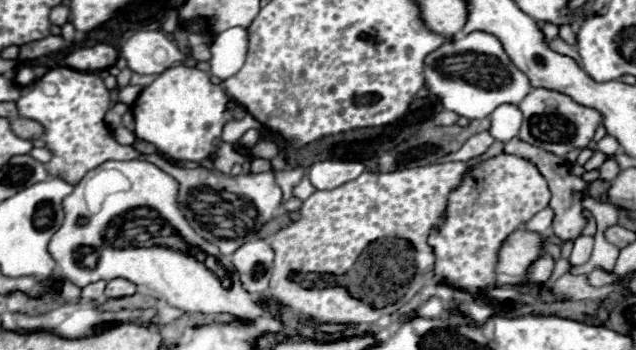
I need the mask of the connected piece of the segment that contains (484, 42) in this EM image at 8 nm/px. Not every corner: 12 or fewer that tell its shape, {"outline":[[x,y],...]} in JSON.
{"outline":[[485,31],[427,55],[425,89],[485,119],[519,105],[529,79]]}

